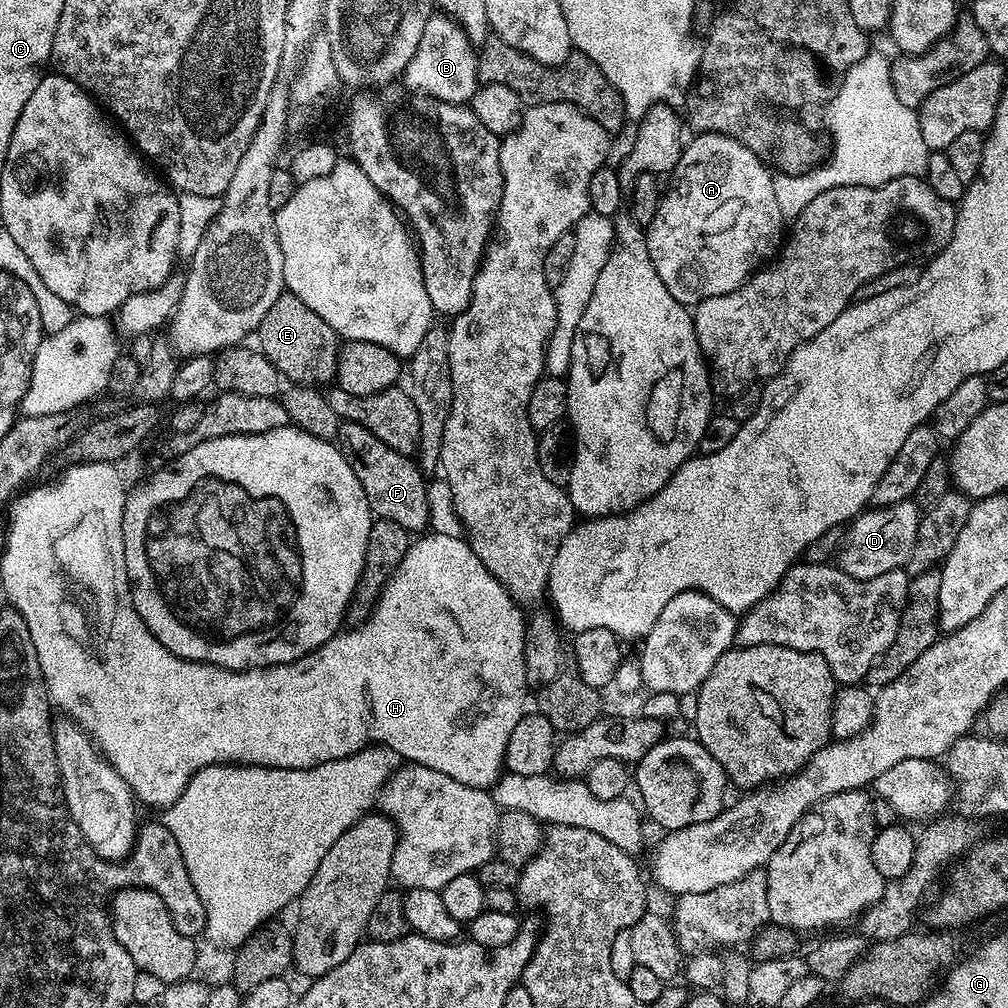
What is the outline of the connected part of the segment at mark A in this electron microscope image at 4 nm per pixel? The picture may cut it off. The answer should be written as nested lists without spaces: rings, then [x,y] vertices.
[[[702,132],[693,137],[689,144],[687,141],[683,145],[671,177],[672,189],[661,195],[660,208],[646,228],[650,262],[654,262],[658,278],[662,278],[662,286],[685,306],[695,306],[706,298],[718,298],[730,294],[730,290],[738,290],[738,286],[779,253],[786,236],[786,221],[782,210],[778,210],[778,198],[774,198],[776,181],[773,173],[768,173],[769,165],[745,144],[729,136]]]

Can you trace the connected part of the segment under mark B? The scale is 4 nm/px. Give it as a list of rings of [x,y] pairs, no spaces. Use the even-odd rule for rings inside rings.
[[[433,14],[426,22],[426,30],[422,30],[422,39],[418,41],[418,50],[414,50],[414,58],[410,58],[406,66],[402,84],[412,94],[451,104],[468,104],[478,87],[477,59],[472,41],[456,21],[443,14]]]

